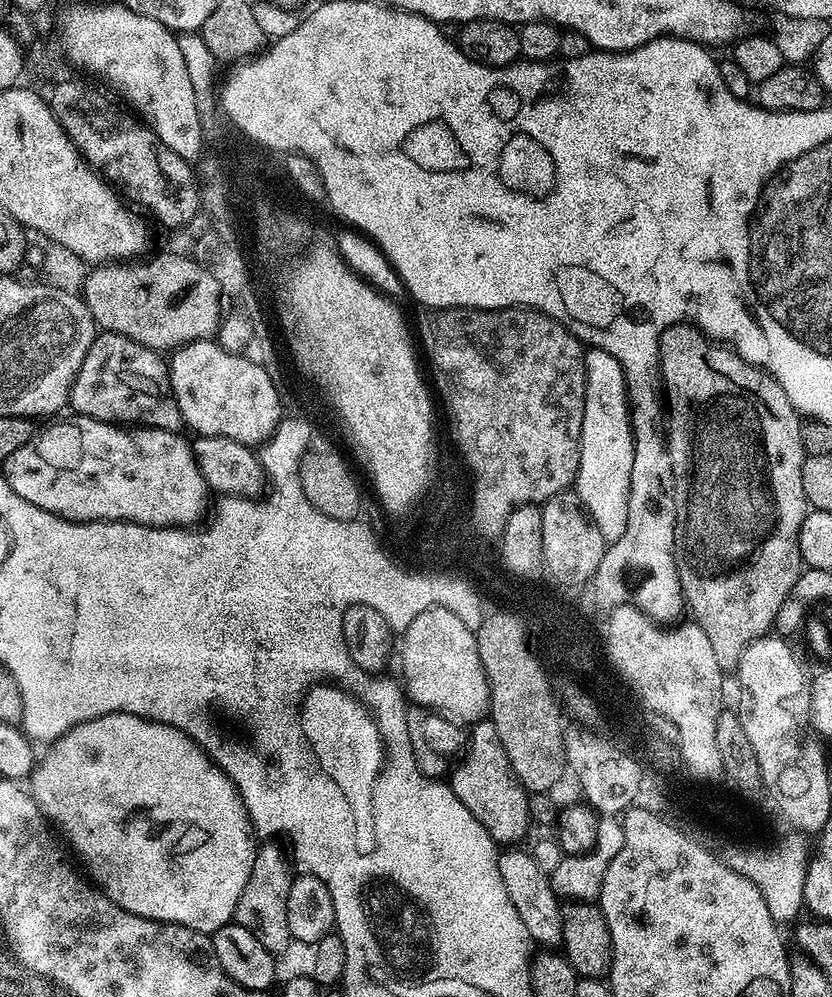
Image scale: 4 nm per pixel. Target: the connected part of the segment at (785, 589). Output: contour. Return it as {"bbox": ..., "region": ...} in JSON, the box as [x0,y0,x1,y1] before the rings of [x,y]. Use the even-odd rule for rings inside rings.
{"bbox":[658,323,810,670],"region":[[[691,323],[671,324],[660,336],[658,349],[658,372],[664,375],[664,388],[668,391],[666,400],[666,443],[668,453],[672,459],[672,469],[676,479],[676,533],[674,546],[676,547],[676,569],[680,585],[684,591],[684,602],[687,611],[692,612],[691,619],[710,638],[710,647],[718,658],[718,666],[725,670],[735,669],[740,663],[742,654],[756,640],[769,635],[773,631],[778,610],[782,610],[782,602],[794,590],[802,571],[800,558],[800,531],[802,522],[807,518],[810,505],[806,498],[806,490],[802,490],[802,465],[804,465],[805,451],[802,442],[802,417],[795,406],[786,398],[786,390],[778,386],[767,370],[755,368],[746,362],[731,347],[720,342],[713,342],[705,336],[699,328]]]}

